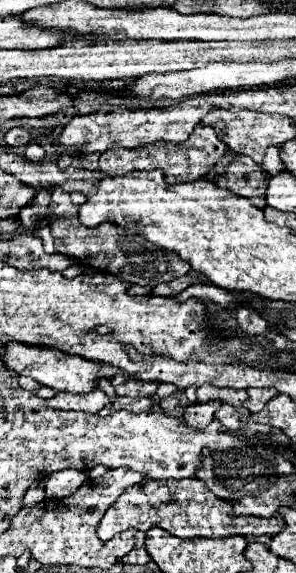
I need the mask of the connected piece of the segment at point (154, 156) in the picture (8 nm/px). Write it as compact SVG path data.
M198 125L190 137L184 143L168 143L168 141L156 141L148 143L144 147L136 149L124 149L124 147L114 147L108 149L100 155L100 171L106 175L124 175L130 171L152 171L152 169L162 169L164 177L168 177L168 183L184 183L184 181L194 181L210 173L210 169L222 159L226 151L226 145L218 139L216 127L204 127Z

